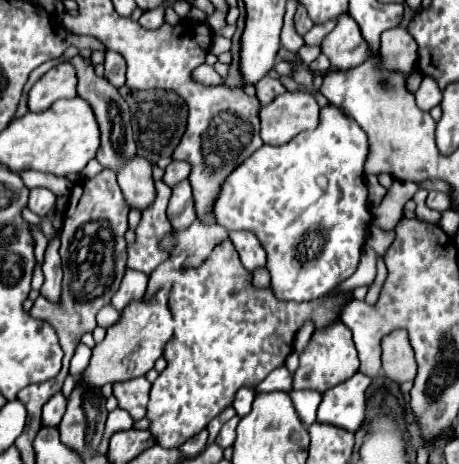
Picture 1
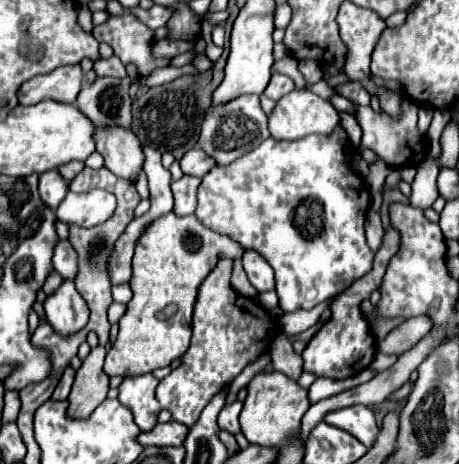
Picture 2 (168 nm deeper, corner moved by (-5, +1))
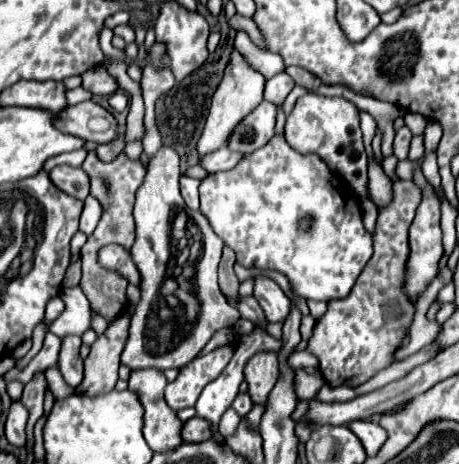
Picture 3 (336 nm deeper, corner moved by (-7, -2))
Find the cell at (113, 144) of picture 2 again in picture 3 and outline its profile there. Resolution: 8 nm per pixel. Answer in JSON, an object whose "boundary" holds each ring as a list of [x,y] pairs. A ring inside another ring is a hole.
{"boundary":[[[91,100],[67,106],[59,114],[59,128],[63,128],[63,132],[71,132],[81,140],[93,144],[115,142],[121,136],[117,126],[119,124],[115,116]]]}

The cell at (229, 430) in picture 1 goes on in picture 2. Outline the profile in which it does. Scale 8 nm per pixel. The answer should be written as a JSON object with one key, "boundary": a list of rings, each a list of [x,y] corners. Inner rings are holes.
{"boundary":[[[235,401],[235,403],[227,405],[227,407],[219,413],[219,427],[221,427],[221,429],[227,429],[227,431],[233,433],[233,435],[237,435],[237,433],[241,431],[241,429],[239,429],[239,421],[237,421],[241,409],[243,409],[243,403],[241,403],[241,401]]]}

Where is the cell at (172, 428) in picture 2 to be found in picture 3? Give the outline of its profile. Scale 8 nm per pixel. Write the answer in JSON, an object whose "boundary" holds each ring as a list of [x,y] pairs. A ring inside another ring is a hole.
{"boundary":[[[191,418],[191,420],[187,420],[183,424],[181,438],[183,438],[183,442],[203,442],[203,440],[209,440],[211,438],[209,424],[205,420]]]}

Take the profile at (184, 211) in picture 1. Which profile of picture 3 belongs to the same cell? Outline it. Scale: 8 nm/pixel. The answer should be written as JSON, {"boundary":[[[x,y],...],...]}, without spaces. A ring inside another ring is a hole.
{"boundary":[[[181,176],[181,196],[189,210],[199,210],[199,180]]]}

